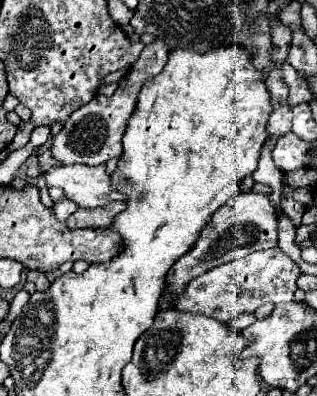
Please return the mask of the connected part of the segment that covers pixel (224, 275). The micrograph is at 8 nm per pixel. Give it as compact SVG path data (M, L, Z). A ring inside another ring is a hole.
M279 247L267 251L255 251L241 261L223 263L199 277L195 277L183 295L179 295L179 303L175 307L187 313L199 313L207 317L215 317L221 323L235 319L241 313L253 313L257 307L265 303L289 303L293 301L293 293L297 291L297 275L301 275L299 265L285 255Z

